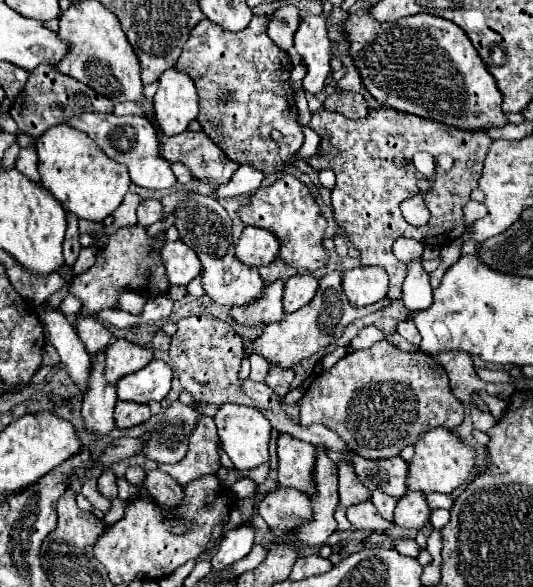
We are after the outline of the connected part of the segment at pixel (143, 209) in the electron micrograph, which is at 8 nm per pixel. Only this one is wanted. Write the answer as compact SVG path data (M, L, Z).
M146 199L138 205L136 209L136 215L138 215L138 225L152 225L160 219L160 201L154 201L154 199Z

